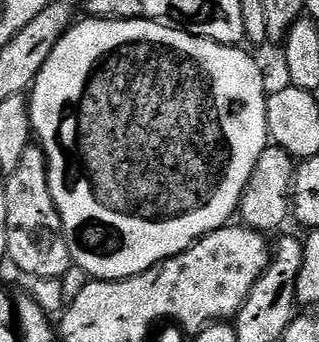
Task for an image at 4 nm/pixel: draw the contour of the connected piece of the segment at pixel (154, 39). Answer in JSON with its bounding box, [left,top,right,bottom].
[28,16,270,282]

